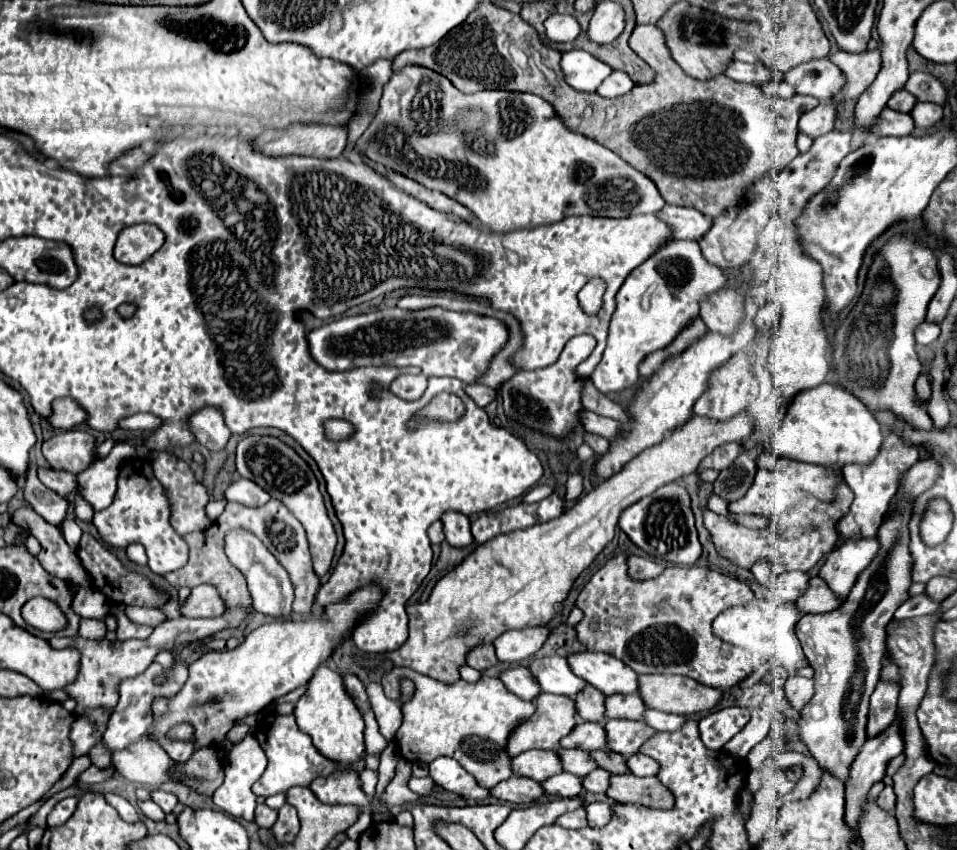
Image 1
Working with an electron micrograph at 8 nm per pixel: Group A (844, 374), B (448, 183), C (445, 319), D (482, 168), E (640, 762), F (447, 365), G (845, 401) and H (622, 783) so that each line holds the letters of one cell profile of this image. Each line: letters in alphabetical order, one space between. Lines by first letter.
A
B D
C F
E
G
H

